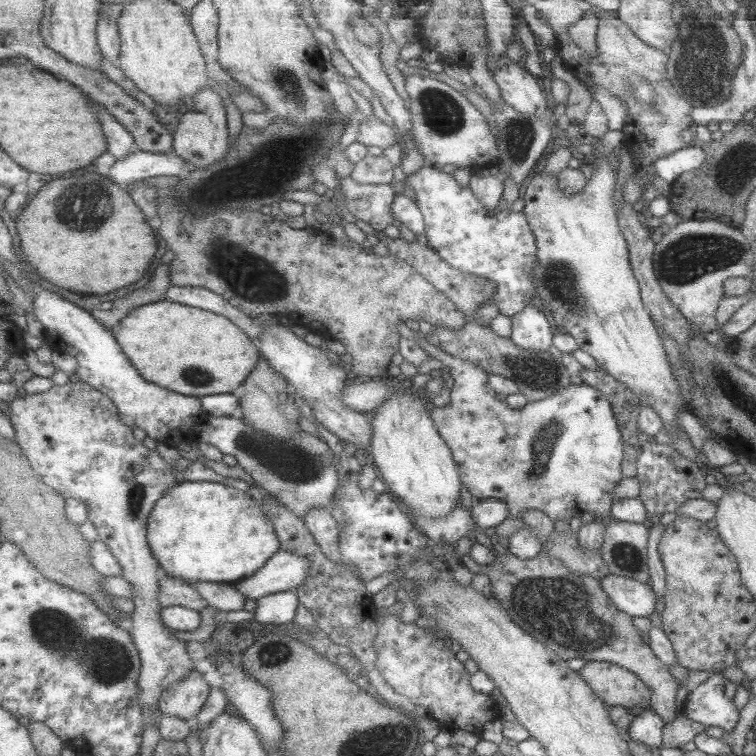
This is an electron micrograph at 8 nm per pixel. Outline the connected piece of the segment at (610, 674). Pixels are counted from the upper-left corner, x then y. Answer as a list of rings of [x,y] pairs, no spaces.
[[[588,661],[579,670],[579,675],[606,706],[651,706],[650,688],[634,672],[606,661]]]

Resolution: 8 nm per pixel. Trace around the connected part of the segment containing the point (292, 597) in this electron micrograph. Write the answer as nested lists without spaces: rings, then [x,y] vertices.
[[[278,592],[262,597],[256,601],[255,619],[269,628],[273,624],[286,624],[297,620],[301,602],[298,592]]]

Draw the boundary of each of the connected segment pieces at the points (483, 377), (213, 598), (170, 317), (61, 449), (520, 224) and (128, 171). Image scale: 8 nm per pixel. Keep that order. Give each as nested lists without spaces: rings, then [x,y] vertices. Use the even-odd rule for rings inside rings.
[[[428,339],[415,341],[430,356],[442,360],[447,369],[446,374],[455,379],[452,404],[442,407],[431,405],[429,410],[437,422],[438,429],[452,448],[461,468],[465,487],[474,500],[500,500],[507,504],[510,518],[515,520],[521,520],[521,514],[528,510],[540,510],[554,522],[564,520],[570,523],[573,517],[592,517],[605,521],[610,519],[612,491],[623,480],[623,438],[612,405],[602,392],[574,379],[570,386],[564,386],[562,390],[550,394],[550,398],[529,401],[529,404],[521,409],[514,410],[509,403],[496,397],[496,391],[489,383],[489,374],[485,367],[476,362],[456,358]],[[490,452],[494,458],[514,458],[514,462],[500,460],[498,464],[492,464]]]
[[[203,582],[196,584],[195,587],[203,598],[210,602],[211,606],[215,606],[220,611],[244,610],[244,606],[246,606],[246,596],[235,584]]]
[[[168,299],[132,311],[121,322],[116,337],[144,378],[168,390],[196,397],[236,392],[264,357],[259,343],[228,316]]]
[[[82,379],[76,383],[69,381],[65,385],[56,385],[45,393],[18,397],[10,403],[10,407],[11,417],[18,431],[17,442],[29,456],[33,468],[62,496],[86,501],[91,513],[89,520],[98,530],[100,540],[110,545],[110,549],[117,554],[124,566],[124,577],[136,586],[137,596],[133,600],[136,609],[131,614],[130,632],[142,655],[141,699],[145,706],[146,728],[154,725],[154,721],[161,723],[164,712],[160,704],[166,689],[170,689],[170,685],[186,681],[186,677],[190,677],[190,673],[197,669],[196,661],[192,660],[188,652],[188,642],[170,632],[164,623],[161,600],[162,563],[149,541],[150,522],[158,501],[178,485],[174,468],[162,458],[160,452],[150,450],[136,438],[135,428],[122,421],[121,410],[110,395]]]
[[[427,162],[416,174],[408,174],[403,184],[404,188],[416,191],[417,203],[426,217],[430,246],[455,268],[497,283],[496,294],[486,303],[496,304],[500,314],[513,317],[522,312],[529,303],[529,293],[536,288],[532,270],[537,264],[538,250],[537,237],[523,211],[506,208],[489,216],[488,208],[471,185],[462,186],[453,173],[443,172],[442,166]]]
[[[136,150],[128,158],[118,159],[110,168],[105,169],[108,177],[121,185],[129,185],[136,180],[156,178],[156,176],[178,176],[190,163],[176,152],[156,153]]]

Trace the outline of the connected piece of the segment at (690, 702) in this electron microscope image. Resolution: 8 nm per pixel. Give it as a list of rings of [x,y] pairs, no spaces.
[[[711,673],[702,684],[692,688],[682,712],[690,718],[708,726],[715,733],[732,733],[740,720],[740,711],[733,699],[726,697],[724,686],[729,682],[722,673]]]

